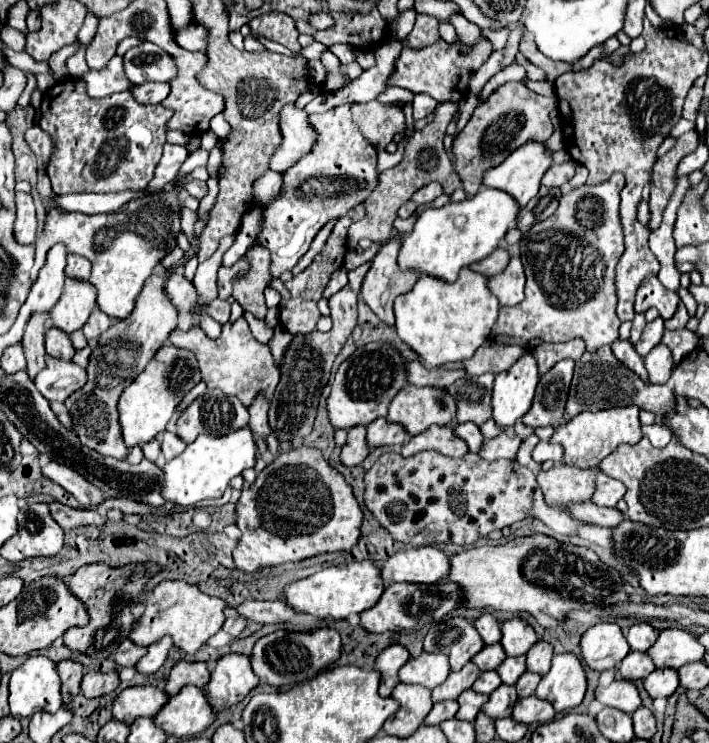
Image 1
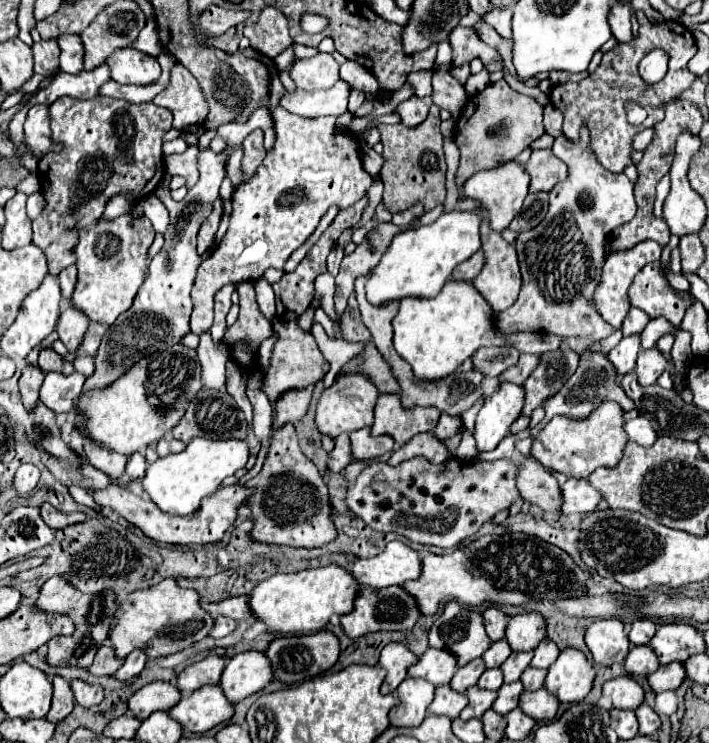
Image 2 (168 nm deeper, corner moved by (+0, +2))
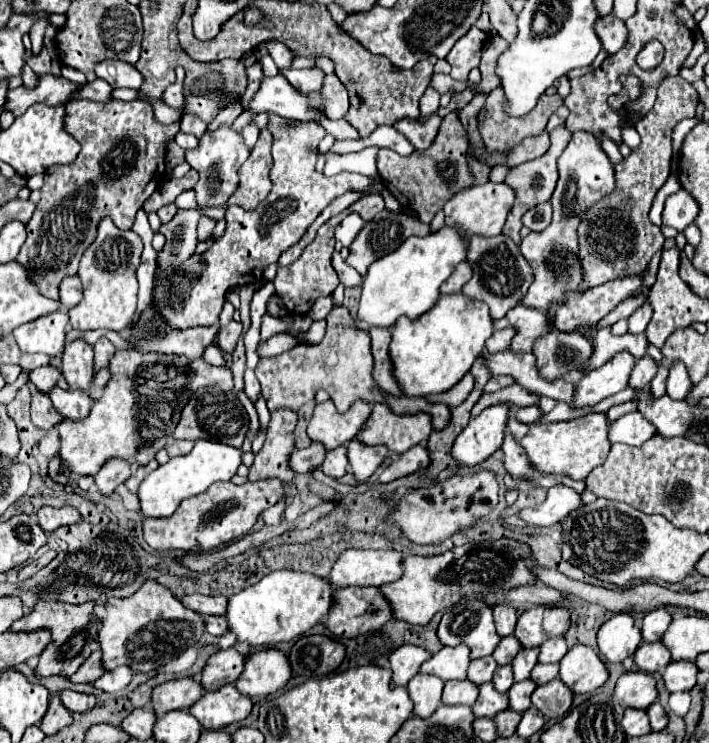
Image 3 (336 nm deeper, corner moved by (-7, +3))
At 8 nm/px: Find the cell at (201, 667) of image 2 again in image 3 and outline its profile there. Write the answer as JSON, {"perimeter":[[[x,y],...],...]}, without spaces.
{"perimeter":[[[227,648],[227,650],[217,650],[205,664],[203,672],[201,672],[201,686],[211,692],[211,690],[219,690],[223,684],[235,682],[241,676],[245,664],[245,656],[239,654],[235,648]]]}

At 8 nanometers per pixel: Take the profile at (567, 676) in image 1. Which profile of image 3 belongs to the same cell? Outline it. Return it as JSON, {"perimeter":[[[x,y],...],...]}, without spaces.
{"perimeter":[[[573,646],[561,660],[561,682],[575,694],[593,692],[603,686],[607,678],[609,672],[605,664],[589,646]]]}

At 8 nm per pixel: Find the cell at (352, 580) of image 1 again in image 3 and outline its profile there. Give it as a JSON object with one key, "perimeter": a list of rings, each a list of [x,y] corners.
{"perimeter":[[[277,570],[267,574],[257,584],[241,590],[229,598],[229,630],[237,636],[237,642],[249,642],[251,646],[271,646],[277,642],[289,642],[309,632],[319,624],[335,604],[335,588],[327,578],[295,572]]]}

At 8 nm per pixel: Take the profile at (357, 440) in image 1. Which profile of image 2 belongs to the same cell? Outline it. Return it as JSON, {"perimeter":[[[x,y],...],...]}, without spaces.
{"perimeter":[[[340,435],[340,437],[336,439],[334,449],[332,449],[330,455],[328,455],[326,467],[328,467],[328,471],[332,471],[332,473],[340,473],[350,461],[352,461],[352,455],[350,455],[350,439],[348,439],[348,435]]]}

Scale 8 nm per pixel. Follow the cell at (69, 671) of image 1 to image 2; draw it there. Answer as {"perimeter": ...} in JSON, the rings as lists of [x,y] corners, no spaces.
{"perimeter":[[[52,677],[52,687],[54,687],[52,707],[46,715],[46,721],[58,725],[70,715],[70,711],[74,707],[74,697],[70,691],[70,683],[64,677]]]}

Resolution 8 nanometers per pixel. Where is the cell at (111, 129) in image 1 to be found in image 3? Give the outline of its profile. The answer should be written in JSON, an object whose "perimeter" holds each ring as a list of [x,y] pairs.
{"perimeter":[[[69,100],[65,104],[65,130],[81,144],[79,156],[71,164],[53,166],[45,172],[45,184],[41,188],[41,200],[33,218],[27,222],[27,240],[21,246],[17,262],[29,266],[29,274],[37,278],[39,290],[57,300],[59,284],[65,276],[73,276],[79,270],[79,260],[85,248],[93,242],[99,222],[109,216],[121,230],[129,230],[135,222],[137,210],[147,200],[149,182],[159,178],[159,184],[165,178],[165,142],[175,134],[171,126],[165,126],[155,120],[153,108],[145,100],[111,100],[105,104],[93,100]]]}

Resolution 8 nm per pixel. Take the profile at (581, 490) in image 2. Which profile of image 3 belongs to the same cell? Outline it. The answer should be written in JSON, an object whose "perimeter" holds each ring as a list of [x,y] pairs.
{"perimeter":[[[557,484],[553,488],[549,488],[547,492],[547,500],[539,506],[533,508],[525,508],[519,512],[519,516],[533,526],[551,526],[561,522],[563,518],[567,518],[573,510],[581,508],[583,500],[581,494],[575,492],[573,488],[565,486],[565,484]]]}

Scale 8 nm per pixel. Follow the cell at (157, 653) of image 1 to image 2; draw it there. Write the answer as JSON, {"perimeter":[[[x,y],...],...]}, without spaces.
{"perimeter":[[[136,649],[136,651],[132,651],[132,653],[126,657],[126,661],[122,663],[122,667],[120,667],[112,677],[118,679],[118,681],[128,681],[128,679],[132,679],[132,677],[138,677],[138,675],[142,673],[142,669],[144,669],[144,663],[146,663],[144,651]]]}

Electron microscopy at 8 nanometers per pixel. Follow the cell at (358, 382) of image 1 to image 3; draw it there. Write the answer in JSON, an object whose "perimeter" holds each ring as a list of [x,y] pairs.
{"perimeter":[[[327,400],[315,406],[307,434],[313,442],[321,442],[325,448],[333,450],[335,446],[353,440],[361,432],[369,416],[371,404],[365,400],[355,400],[345,414],[337,412],[335,404]]]}

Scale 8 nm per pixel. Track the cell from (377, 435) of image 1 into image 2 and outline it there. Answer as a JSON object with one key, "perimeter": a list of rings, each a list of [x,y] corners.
{"perimeter":[[[358,429],[350,435],[350,447],[352,447],[352,457],[356,461],[370,461],[374,457],[380,457],[392,451],[394,439],[388,435],[372,437],[368,429]]]}

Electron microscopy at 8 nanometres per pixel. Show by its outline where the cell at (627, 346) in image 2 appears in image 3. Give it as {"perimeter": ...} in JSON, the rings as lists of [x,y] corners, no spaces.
{"perimeter":[[[627,350],[617,352],[611,360],[607,360],[601,368],[595,368],[585,374],[585,378],[577,384],[575,408],[593,406],[607,396],[613,396],[627,388],[629,374],[635,366],[635,356]]]}

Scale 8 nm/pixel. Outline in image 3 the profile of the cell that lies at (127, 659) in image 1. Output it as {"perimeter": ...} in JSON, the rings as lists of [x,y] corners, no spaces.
{"perimeter":[[[95,646],[93,654],[89,660],[83,662],[83,666],[71,676],[71,682],[95,682],[97,678],[101,678],[107,670],[103,668],[103,662],[101,662],[101,648]]]}

